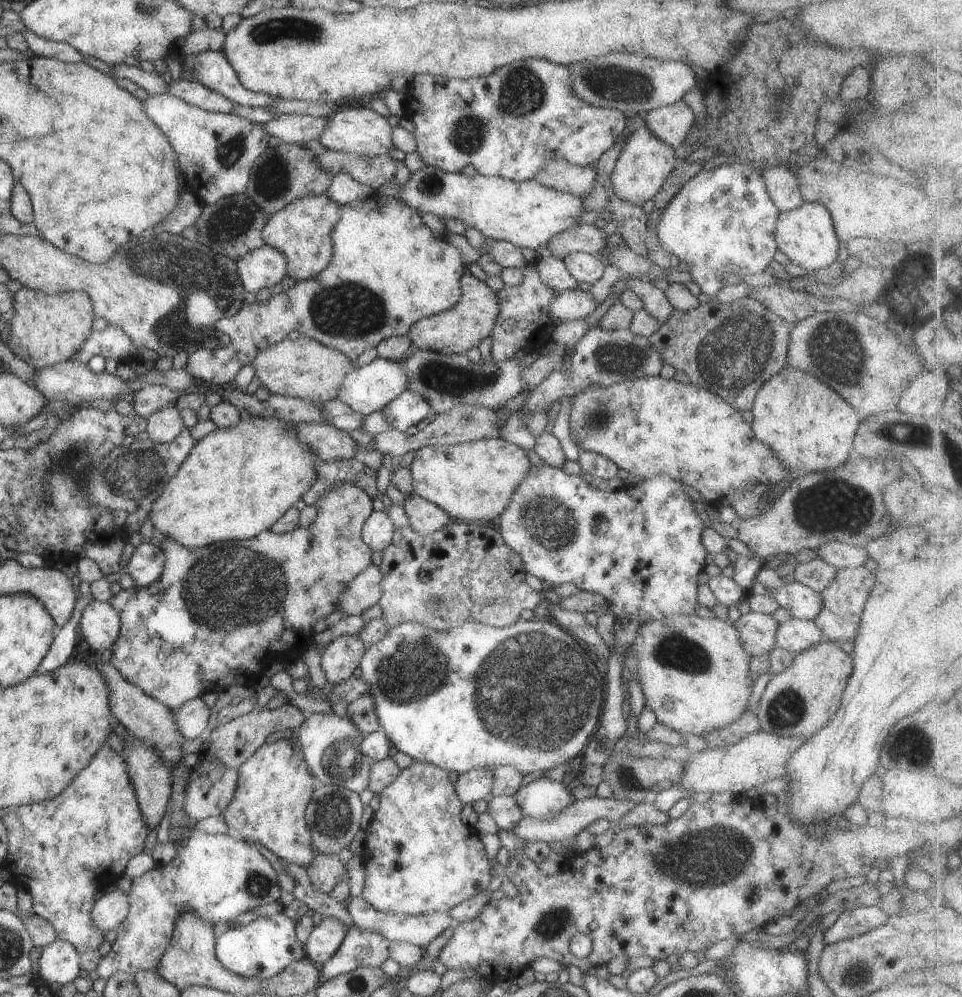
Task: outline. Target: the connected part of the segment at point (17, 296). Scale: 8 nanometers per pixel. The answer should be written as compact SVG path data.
M22 286L13 294L12 310L12 328L5 336L5 342L18 358L36 370L72 359L88 340L96 318L92 299L82 291L48 295Z

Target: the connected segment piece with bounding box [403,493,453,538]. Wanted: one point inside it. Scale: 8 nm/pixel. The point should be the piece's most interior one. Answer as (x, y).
(426, 518)

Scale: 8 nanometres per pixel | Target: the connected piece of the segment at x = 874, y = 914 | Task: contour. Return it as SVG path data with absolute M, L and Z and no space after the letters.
M878 905L859 906L846 909L839 914L838 919L823 934L824 944L852 938L878 928L886 922L888 914L878 908Z

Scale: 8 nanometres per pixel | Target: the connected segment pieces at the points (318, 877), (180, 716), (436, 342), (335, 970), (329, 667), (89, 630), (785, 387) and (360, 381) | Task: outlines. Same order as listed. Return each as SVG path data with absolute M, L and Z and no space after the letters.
M338 853L319 854L304 868L313 888L327 895L338 882L347 876L346 865Z
M196 697L175 710L174 722L176 722L178 734L185 739L198 739L208 726L208 720L212 714L208 708L210 705L207 698Z
M467 272L460 278L462 298L460 302L440 314L424 317L412 324L408 336L423 351L434 351L440 354L465 354L471 348L478 348L484 338L492 335L500 308L497 293L493 292L484 281Z
M354 924L347 930L340 948L320 966L320 981L353 971L358 967L380 967L388 958L390 941L380 932L362 930Z
M345 635L334 639L321 653L321 667L330 684L348 680L358 668L366 652L366 644L357 635Z
M90 600L80 620L81 630L94 654L110 649L118 638L121 626L118 612L108 601Z
M784 366L758 390L751 411L754 415L751 423L752 435L766 444L780 458L782 466L787 471L790 470L792 475L797 475L799 472L834 470L853 456L854 434L860 424L858 414L840 394L828 388L827 383L820 382L815 375Z
M376 357L369 364L362 367L355 366L354 370L350 374L346 374L346 378L342 380L336 399L340 399L352 410L356 410L362 415L382 410L388 402L392 402L404 390L408 390L408 376L406 376L402 365L402 362Z

